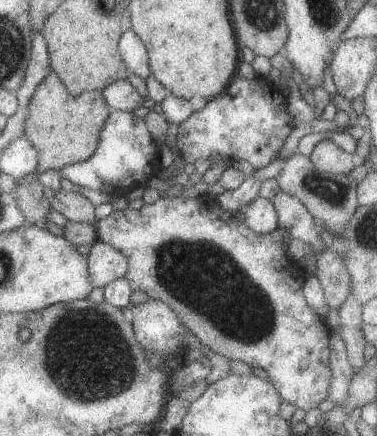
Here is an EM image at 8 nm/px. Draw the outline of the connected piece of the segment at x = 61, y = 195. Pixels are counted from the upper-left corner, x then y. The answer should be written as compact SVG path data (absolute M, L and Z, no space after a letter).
M62 189L55 194L51 201L53 209L63 213L69 222L97 224L98 206L81 192L73 193Z

